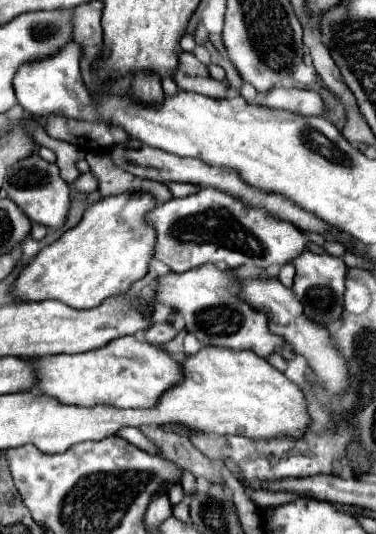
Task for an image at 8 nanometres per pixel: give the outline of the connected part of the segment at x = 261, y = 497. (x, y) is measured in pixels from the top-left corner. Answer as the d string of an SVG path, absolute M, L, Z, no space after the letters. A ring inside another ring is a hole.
M246 490L250 502L254 502L254 506L260 510L264 510L266 506L278 506L278 504L286 504L298 498L298 494L292 492L282 492L282 494L274 494L274 492L266 492L266 490Z

